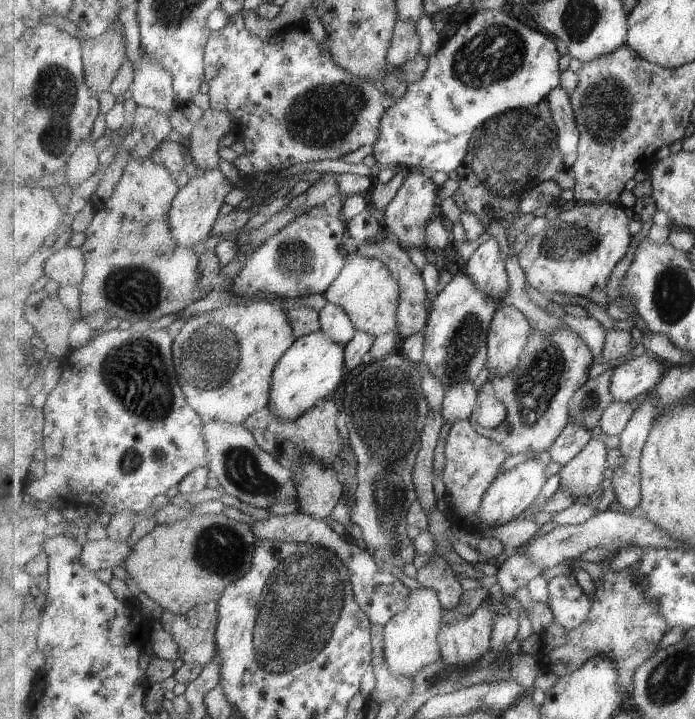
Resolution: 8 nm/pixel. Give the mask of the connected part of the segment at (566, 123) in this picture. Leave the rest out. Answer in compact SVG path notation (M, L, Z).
M559 86L547 100L558 126L558 145L564 156L565 169L570 170L579 158L581 133L569 91Z

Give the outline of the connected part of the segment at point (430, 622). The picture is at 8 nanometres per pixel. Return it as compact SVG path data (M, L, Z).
M414 585L407 608L384 626L384 655L395 675L413 679L420 670L440 659L442 648L438 636L444 613L438 591Z

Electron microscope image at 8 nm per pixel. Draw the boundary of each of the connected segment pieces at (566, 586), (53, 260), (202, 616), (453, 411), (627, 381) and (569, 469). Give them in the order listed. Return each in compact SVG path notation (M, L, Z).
M573 574L550 580L548 606L556 622L567 630L579 628L589 620L592 602Z
M63 247L51 255L45 263L41 278L52 278L60 286L79 288L86 275L86 258L81 247Z
M213 601L195 606L187 614L164 611L161 622L178 644L180 658L185 663L204 667L218 656L217 628L219 605Z
M472 381L459 383L447 389L441 412L447 427L472 417L473 411L476 410L478 393Z
M647 351L640 357L628 357L612 374L611 394L615 401L633 402L637 396L652 392L665 374L662 360Z
M605 436L593 438L573 460L559 471L559 486L571 491L577 500L587 500L601 488L605 470L610 467Z

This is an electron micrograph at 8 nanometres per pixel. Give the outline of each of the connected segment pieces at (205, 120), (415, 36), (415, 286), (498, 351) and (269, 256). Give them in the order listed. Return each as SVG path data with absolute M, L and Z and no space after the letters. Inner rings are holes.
M213 108L203 112L203 116L194 123L193 132L187 141L197 169L213 170L219 166L222 138L235 128L233 117L228 112L216 111Z
M397 21L388 53L391 68L399 69L420 53L421 37L416 26L417 23L411 21Z
M386 235L372 242L367 241L366 243L358 244L356 253L384 262L390 268L391 274L401 284L401 298L398 306L398 327L396 331L402 336L403 340L421 333L429 321L431 310L430 294L423 280L422 271L419 271L419 268L413 264L413 260L407 254L407 249L403 248L397 240L389 239Z
M501 305L494 314L488 334L487 369L491 377L505 377L520 363L533 328L522 310Z
M298 216L275 233L259 250L248 255L243 270L231 284L230 292L236 296L255 296L257 292L263 296L265 292L278 297L267 298L275 303L279 303L279 299L324 295L345 268L346 257L339 249L347 236L347 222L341 216Z

